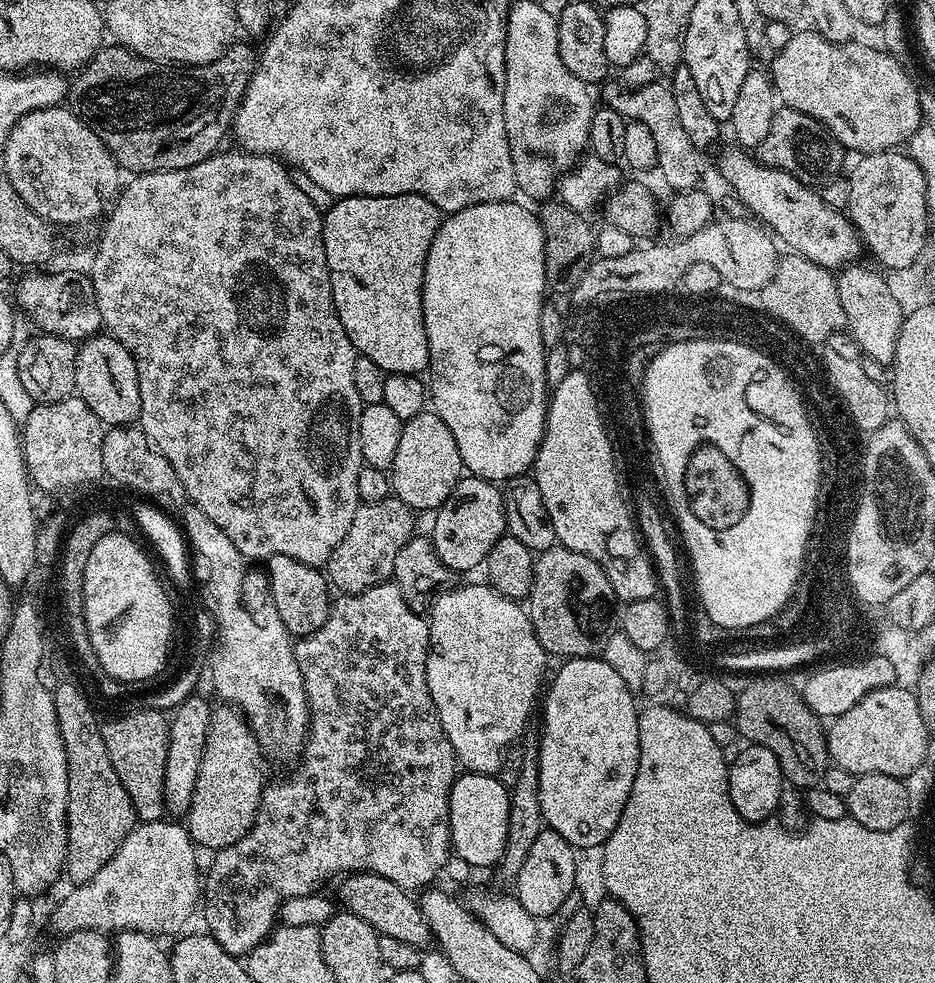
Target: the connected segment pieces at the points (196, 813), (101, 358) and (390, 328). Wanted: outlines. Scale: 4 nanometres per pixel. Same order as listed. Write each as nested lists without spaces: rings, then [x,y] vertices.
[[[231,706],[213,707],[206,748],[202,750],[202,767],[198,770],[194,798],[186,817],[193,844],[201,849],[219,850],[248,833],[266,787],[264,764],[260,744],[244,715]]]
[[[110,334],[89,336],[76,350],[75,395],[94,410],[105,426],[132,426],[140,418],[138,370],[130,350]]]
[[[398,194],[397,196],[342,196],[325,213],[324,218],[324,245],[326,246],[326,262],[330,270],[330,286],[334,298],[334,310],[352,340],[352,345],[359,355],[370,358],[370,362],[378,362],[386,373],[410,374],[411,376],[423,373],[428,367],[428,339],[426,326],[422,314],[422,294],[424,288],[424,267],[426,258],[430,254],[430,246],[434,242],[434,234],[438,234],[442,213],[434,202],[422,198],[418,194]]]

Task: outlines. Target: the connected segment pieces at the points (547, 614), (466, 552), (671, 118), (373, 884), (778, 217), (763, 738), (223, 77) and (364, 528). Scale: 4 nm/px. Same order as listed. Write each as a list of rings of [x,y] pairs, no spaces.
[[[557,546],[539,553],[532,566],[532,585],[526,602],[534,602],[534,610],[526,610],[534,626],[534,634],[549,657],[599,657],[614,631],[614,613],[618,601],[610,578],[586,554]]]
[[[471,474],[465,475],[454,486],[450,498],[441,508],[435,509],[434,517],[436,521],[432,524],[430,539],[438,558],[445,564],[453,574],[468,572],[471,568],[479,569],[484,563],[484,559],[490,554],[494,542],[498,542],[501,536],[505,535],[504,527],[504,494],[503,491],[493,481],[484,480],[480,476]]]
[[[608,82],[603,85],[603,103],[607,107],[618,110],[628,120],[637,120],[650,126],[650,134],[654,134],[654,143],[658,149],[658,162],[656,168],[660,176],[672,187],[673,193],[685,192],[695,189],[700,180],[701,149],[690,142],[682,121],[678,118],[678,106],[674,103],[674,94],[667,83],[657,82],[641,88],[625,87],[620,82]]]
[[[357,872],[348,874],[339,881],[339,903],[343,911],[352,912],[362,918],[369,926],[382,936],[399,938],[402,942],[410,942],[410,946],[421,950],[427,949],[427,944],[433,943],[432,931],[422,914],[419,903],[412,900],[405,889],[399,888],[390,878],[382,878],[376,872]]]
[[[739,146],[731,147],[720,156],[721,178],[733,188],[729,189],[745,204],[747,211],[783,247],[784,244],[788,247],[785,249],[829,270],[846,268],[861,259],[860,233],[841,209],[826,206],[815,187],[777,168],[767,168],[755,155]]]
[[[756,678],[753,684],[745,683],[740,690],[740,696],[736,699],[736,711],[734,713],[734,723],[736,729],[740,731],[741,737],[747,743],[766,746],[766,750],[774,753],[774,758],[778,758],[780,769],[785,781],[792,784],[799,790],[815,788],[824,779],[824,772],[830,767],[828,758],[828,737],[825,725],[821,717],[812,713],[810,706],[804,701],[803,695],[796,692],[788,684],[776,680],[780,678]]]
[[[233,43],[213,64],[177,66],[159,60],[147,60],[123,46],[102,46],[91,60],[71,77],[67,107],[73,114],[91,124],[94,134],[112,152],[121,169],[129,173],[182,170],[215,156],[221,151],[224,135],[229,135],[232,120],[244,97],[258,63],[257,49],[248,44]]]
[[[387,498],[373,504],[361,503],[354,514],[354,522],[350,522],[350,530],[346,530],[346,538],[338,542],[334,554],[326,565],[326,576],[331,587],[340,594],[358,594],[362,590],[370,590],[370,586],[378,586],[393,579],[394,558],[398,558],[398,550],[406,546],[406,542],[414,535],[412,529],[413,509],[407,508],[401,500]]]

